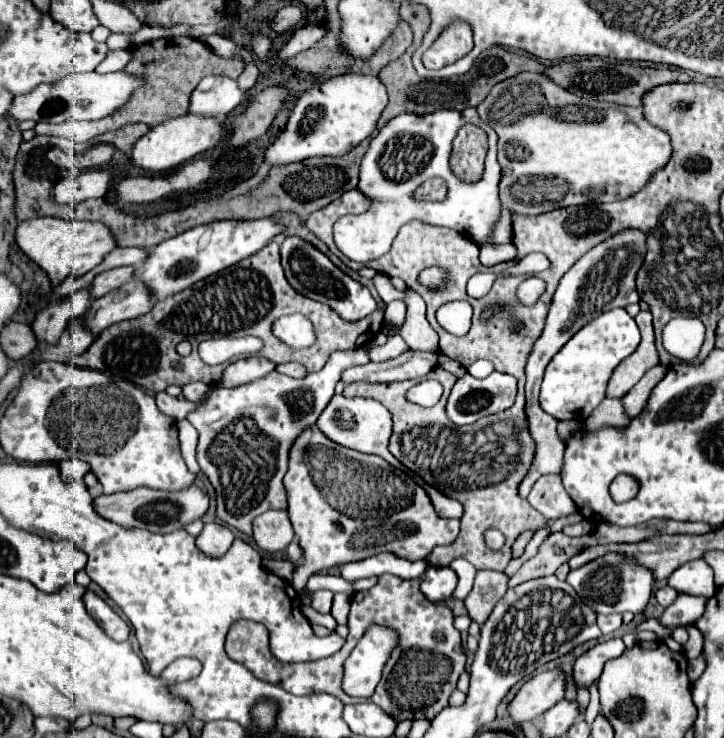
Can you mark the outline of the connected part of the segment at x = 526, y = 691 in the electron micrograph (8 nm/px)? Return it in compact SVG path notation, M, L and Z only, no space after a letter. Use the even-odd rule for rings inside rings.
M559 670L537 674L519 688L517 696L509 702L507 712L515 722L533 720L563 700L563 688L565 676Z

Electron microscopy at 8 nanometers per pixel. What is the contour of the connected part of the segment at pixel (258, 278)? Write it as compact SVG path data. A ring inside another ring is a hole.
M271 240L269 246L261 248L257 254L241 260L239 264L229 266L221 270L219 274L213 274L193 284L191 288L163 302L157 302L151 312L139 318L109 326L107 330L99 334L99 338L93 340L87 352L73 358L73 364L81 368L93 368L99 372L107 370L111 376L125 378L151 392L153 390L161 392L169 384L177 384L177 386L185 386L189 382L217 384L221 380L223 368L209 366L201 358L197 358L199 342L207 338L221 338L221 336L227 336L227 338L257 336L265 342L261 356L265 356L267 360L275 364L301 362L307 366L307 372L317 372L325 366L325 362L335 350L349 350L369 342L371 334L379 332L381 324L383 324L381 314L365 316L357 322L345 322L341 320L339 314L333 314L329 306L317 304L315 300L295 291L284 276L280 245L275 240ZM295 312L305 314L315 324L315 332L317 332L315 348L291 350L279 338L271 336L273 320L285 314L295 314ZM181 340L189 340L193 344L193 350L189 356L185 356L185 362L181 362L183 370L175 370L173 364L181 360L175 348Z

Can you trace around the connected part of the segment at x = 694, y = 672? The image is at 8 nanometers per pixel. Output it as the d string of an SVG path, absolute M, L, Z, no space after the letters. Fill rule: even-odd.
M699 656L699 658L695 658L695 660L691 660L688 663L687 674L689 677L689 682L693 684L701 674L703 674L703 670L705 670L705 658L703 656Z

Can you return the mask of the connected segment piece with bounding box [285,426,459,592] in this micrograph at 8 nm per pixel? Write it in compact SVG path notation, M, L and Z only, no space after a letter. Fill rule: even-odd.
M317 426L307 428L291 448L285 488L289 496L289 520L303 550L303 562L295 568L291 580L297 592L305 588L311 574L317 574L325 568L343 566L345 562L359 562L381 552L391 552L411 562L421 560L437 544L453 542L459 534L459 520L439 518L427 492L419 484L415 484L411 476L393 468L379 456L367 456L333 444L317 430Z

